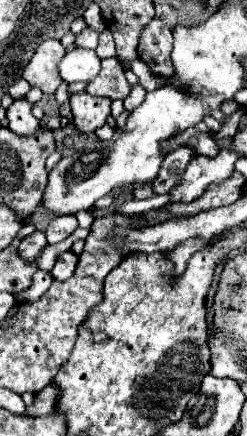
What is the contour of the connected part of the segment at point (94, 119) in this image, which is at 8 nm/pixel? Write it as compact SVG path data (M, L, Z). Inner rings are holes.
M88 92L72 94L70 106L72 106L74 126L80 132L94 132L98 126L104 126L106 118L110 114L110 104L112 104L112 100L92 96Z

